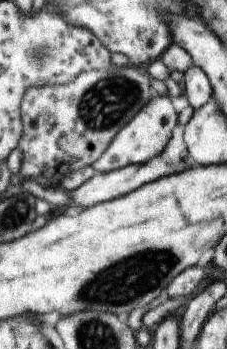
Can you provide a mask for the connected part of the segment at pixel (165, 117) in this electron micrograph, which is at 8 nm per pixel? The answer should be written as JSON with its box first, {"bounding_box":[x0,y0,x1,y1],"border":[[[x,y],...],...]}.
{"bounding_box":[92,95,179,173],"border":[[[156,95],[139,115],[136,115],[128,123],[127,127],[124,127],[120,131],[119,135],[116,135],[114,141],[108,150],[96,161],[92,163],[92,167],[97,173],[109,173],[116,169],[122,169],[128,165],[138,165],[138,163],[148,163],[152,161],[166,150],[170,139],[172,139],[172,131],[176,129],[176,125],[179,124],[179,114],[174,107],[174,103],[170,101],[169,95]]]}

